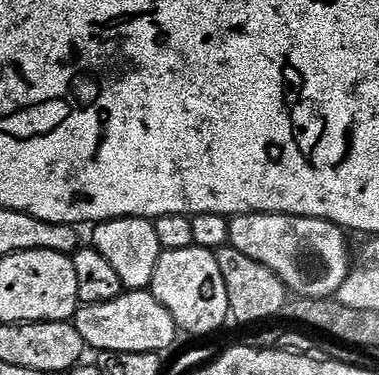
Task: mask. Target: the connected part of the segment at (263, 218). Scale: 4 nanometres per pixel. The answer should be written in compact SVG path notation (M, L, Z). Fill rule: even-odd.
M248 213L247 215L234 217L229 222L229 244L235 247L235 251L243 251L243 255L255 259L255 263L263 263L263 267L275 271L275 275L279 275L279 279L285 285L286 290L301 299L307 297L311 299L329 299L337 294L339 287L343 287L343 279L347 279L351 268L351 262L349 262L349 245L345 242L345 237L347 237L346 230L340 229L337 225L332 225L330 221L315 219L314 217L288 217L282 213Z

